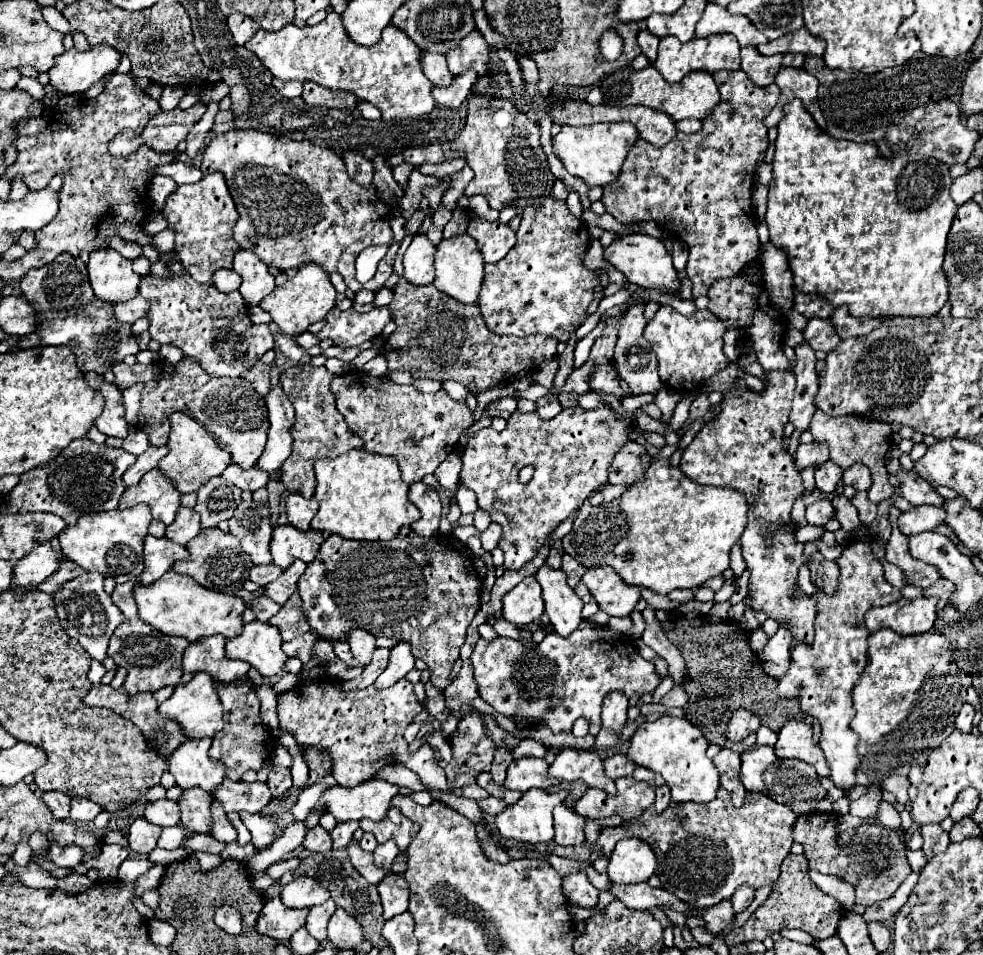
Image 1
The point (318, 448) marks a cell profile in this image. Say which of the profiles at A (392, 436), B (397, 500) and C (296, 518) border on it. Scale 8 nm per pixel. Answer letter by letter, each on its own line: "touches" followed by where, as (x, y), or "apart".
A: touches (343, 415)
B: touches (328, 457)
C: touches (301, 495)

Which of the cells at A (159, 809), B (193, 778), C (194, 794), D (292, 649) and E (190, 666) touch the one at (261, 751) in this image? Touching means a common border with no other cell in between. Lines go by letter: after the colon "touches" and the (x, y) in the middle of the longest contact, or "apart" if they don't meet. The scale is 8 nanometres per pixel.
A: apart
B: touches (216, 760)
C: apart
D: apart
E: touches (227, 682)

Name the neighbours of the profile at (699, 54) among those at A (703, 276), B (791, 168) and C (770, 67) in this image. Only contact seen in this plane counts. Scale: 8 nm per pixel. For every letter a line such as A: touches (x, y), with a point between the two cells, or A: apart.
A: touches (726, 69)
B: apart
C: touches (740, 57)

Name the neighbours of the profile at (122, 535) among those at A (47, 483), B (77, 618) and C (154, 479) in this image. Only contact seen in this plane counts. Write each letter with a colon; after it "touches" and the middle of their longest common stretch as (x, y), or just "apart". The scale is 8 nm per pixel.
A: touches (91, 512)
B: touches (97, 572)
C: touches (138, 504)

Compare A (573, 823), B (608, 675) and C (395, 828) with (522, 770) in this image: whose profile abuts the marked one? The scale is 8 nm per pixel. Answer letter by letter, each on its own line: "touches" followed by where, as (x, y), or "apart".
A: apart
B: apart
C: apart

